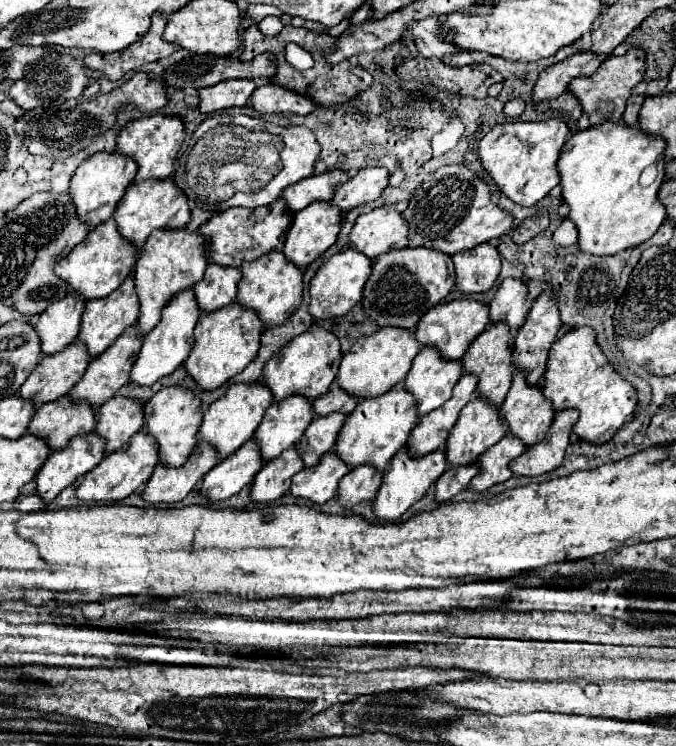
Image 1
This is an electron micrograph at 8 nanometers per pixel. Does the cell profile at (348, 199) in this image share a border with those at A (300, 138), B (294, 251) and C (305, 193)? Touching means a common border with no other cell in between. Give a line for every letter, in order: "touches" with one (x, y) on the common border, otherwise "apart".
A: apart
B: touches (336, 206)
C: touches (336, 189)

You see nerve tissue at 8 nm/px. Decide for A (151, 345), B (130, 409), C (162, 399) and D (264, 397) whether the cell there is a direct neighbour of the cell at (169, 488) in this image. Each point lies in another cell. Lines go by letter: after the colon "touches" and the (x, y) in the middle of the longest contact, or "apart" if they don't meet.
A: apart
B: apart
C: touches (182, 463)
D: touches (211, 446)

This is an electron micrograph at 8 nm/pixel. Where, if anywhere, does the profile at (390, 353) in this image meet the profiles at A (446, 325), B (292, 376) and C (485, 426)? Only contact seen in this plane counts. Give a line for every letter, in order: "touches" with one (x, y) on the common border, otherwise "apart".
A: touches (416, 339)
B: touches (338, 368)
C: apart

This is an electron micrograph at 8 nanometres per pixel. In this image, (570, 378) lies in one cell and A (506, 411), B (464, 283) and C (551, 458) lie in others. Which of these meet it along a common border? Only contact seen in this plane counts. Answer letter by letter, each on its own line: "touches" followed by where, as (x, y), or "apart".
A: touches (547, 399)
B: apart
C: touches (571, 409)

